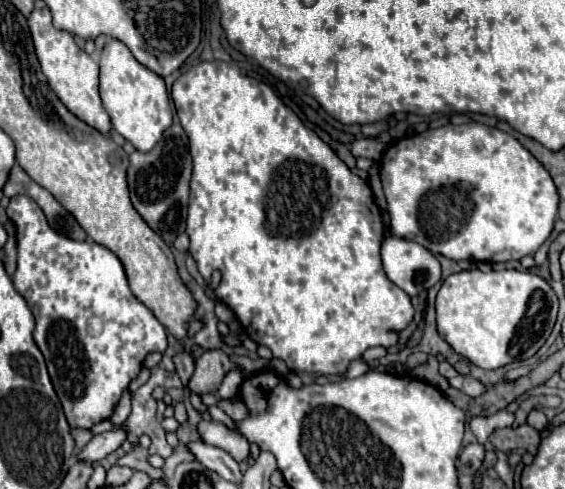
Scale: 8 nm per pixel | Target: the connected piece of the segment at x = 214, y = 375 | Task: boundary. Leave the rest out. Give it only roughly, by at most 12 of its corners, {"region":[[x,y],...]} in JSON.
{"region":[[223,351],[197,359],[189,389],[217,393],[225,375],[239,365]]}

